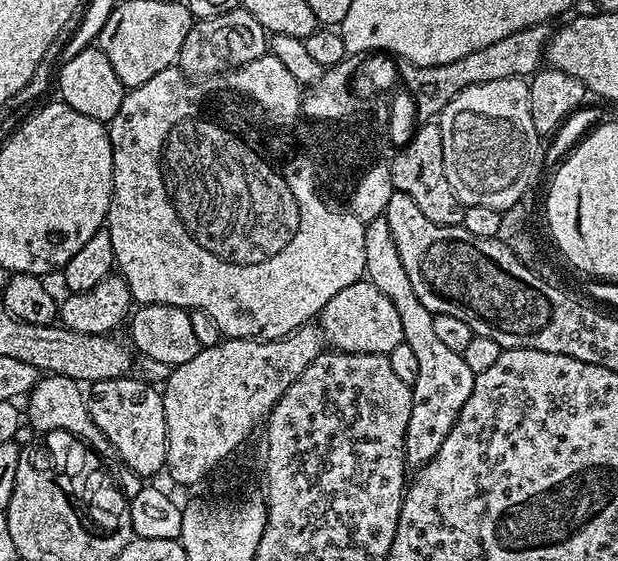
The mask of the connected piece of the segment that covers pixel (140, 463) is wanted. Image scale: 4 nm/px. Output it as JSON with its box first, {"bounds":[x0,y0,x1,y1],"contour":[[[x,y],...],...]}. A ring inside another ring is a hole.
{"bounds":[87,378,167,477],"contour":[[[144,378],[108,379],[92,384],[87,391],[89,412],[95,425],[115,445],[120,462],[142,477],[162,470],[167,453],[167,421],[163,417],[161,391]]]}

